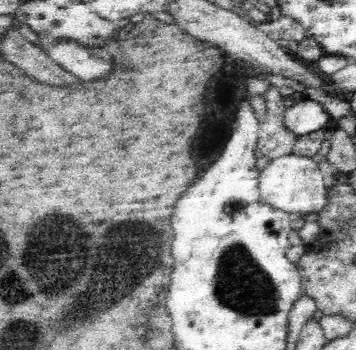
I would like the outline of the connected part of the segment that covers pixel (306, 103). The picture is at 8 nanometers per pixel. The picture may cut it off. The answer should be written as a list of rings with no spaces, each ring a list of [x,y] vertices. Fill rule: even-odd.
[[[304,97],[303,100],[288,107],[283,117],[285,126],[297,136],[329,130],[332,124],[330,114],[318,101]]]

